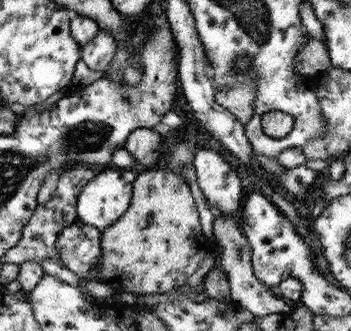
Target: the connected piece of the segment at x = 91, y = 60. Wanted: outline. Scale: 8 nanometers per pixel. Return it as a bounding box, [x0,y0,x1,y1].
[81,30,117,72]

